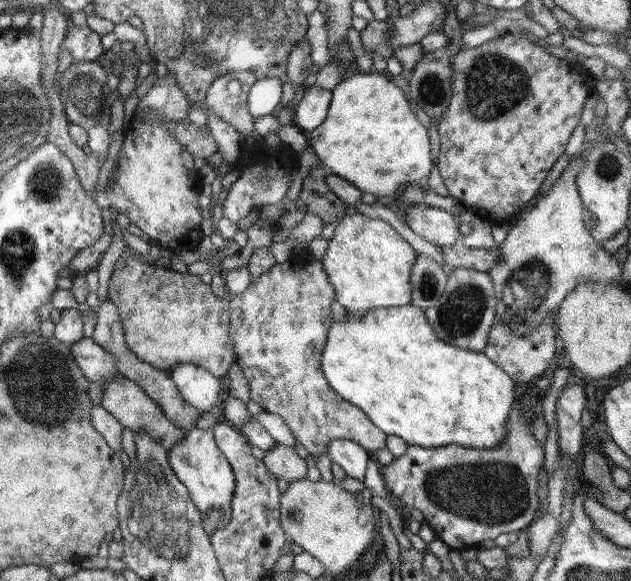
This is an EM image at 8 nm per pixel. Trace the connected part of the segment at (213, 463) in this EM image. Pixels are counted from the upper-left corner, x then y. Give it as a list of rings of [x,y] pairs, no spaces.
[[[194,427],[182,443],[167,452],[167,460],[175,476],[186,486],[189,498],[202,516],[202,528],[211,535],[230,524],[232,502],[236,491],[236,478],[229,461],[218,449],[210,430]]]

